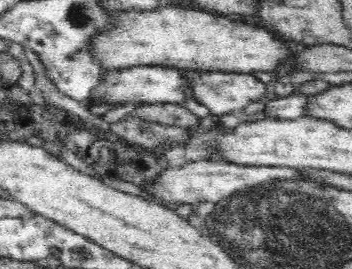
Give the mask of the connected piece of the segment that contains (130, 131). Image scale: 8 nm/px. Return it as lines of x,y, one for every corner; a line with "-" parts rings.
133,113
125,115
119,121
110,123
109,131
116,133
130,144
136,143
143,146
145,151
156,151
172,141
187,143
185,128
146,121

